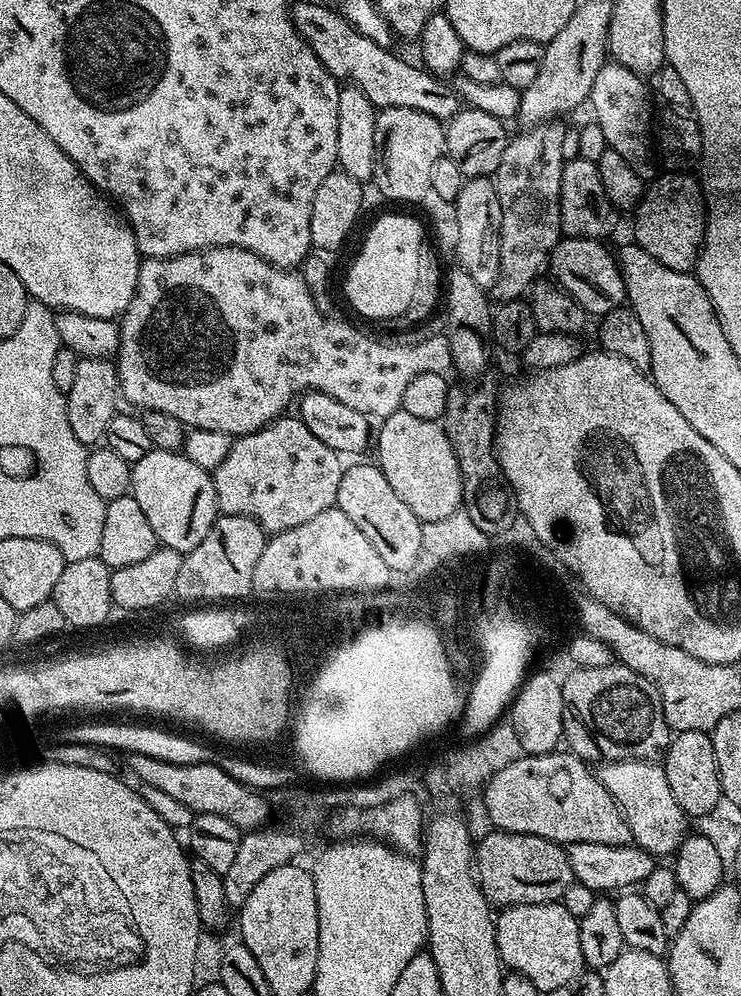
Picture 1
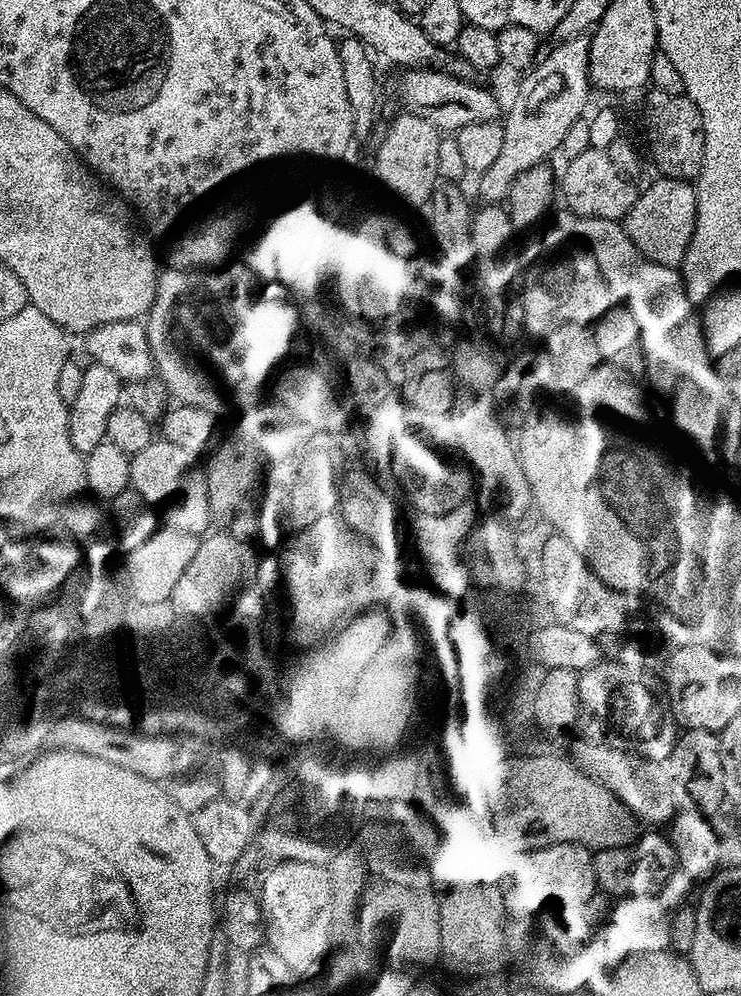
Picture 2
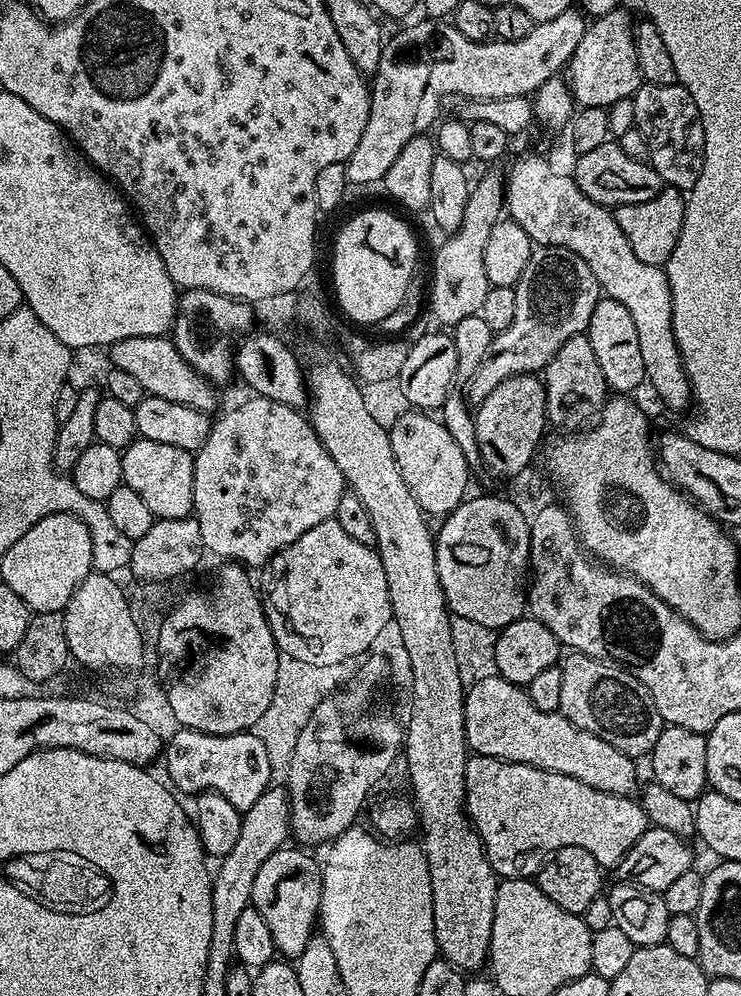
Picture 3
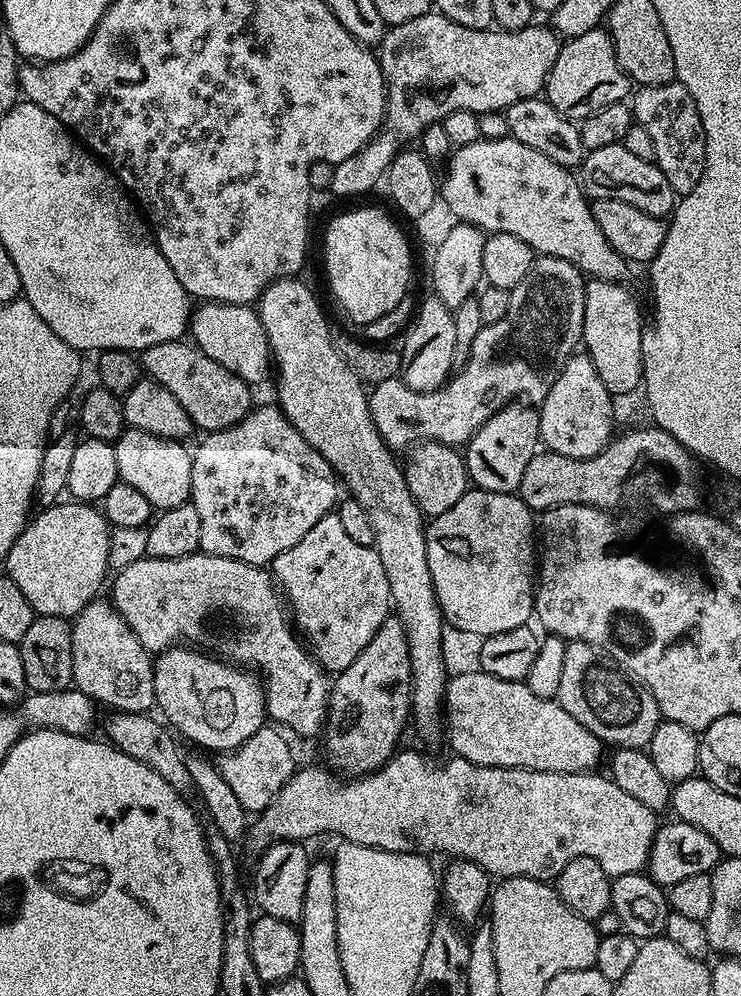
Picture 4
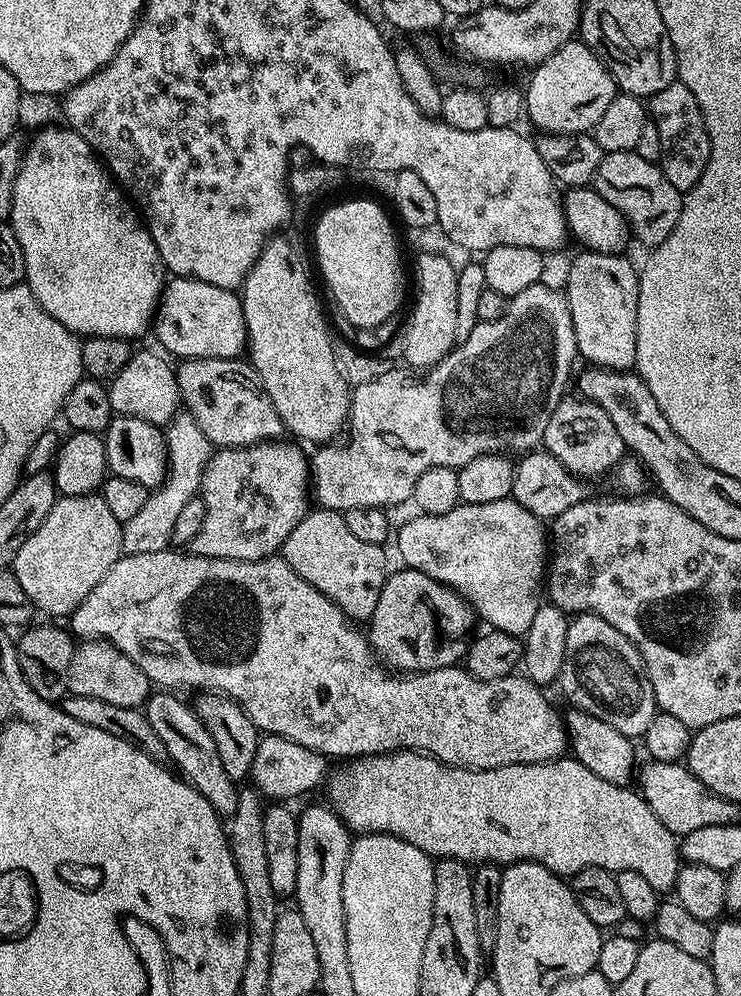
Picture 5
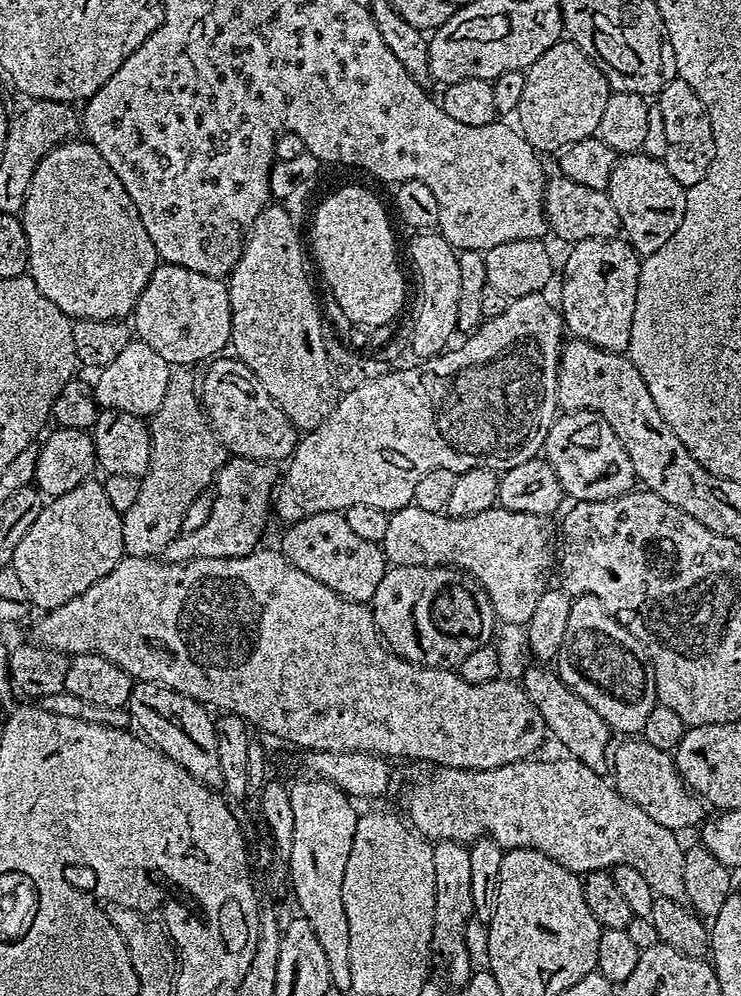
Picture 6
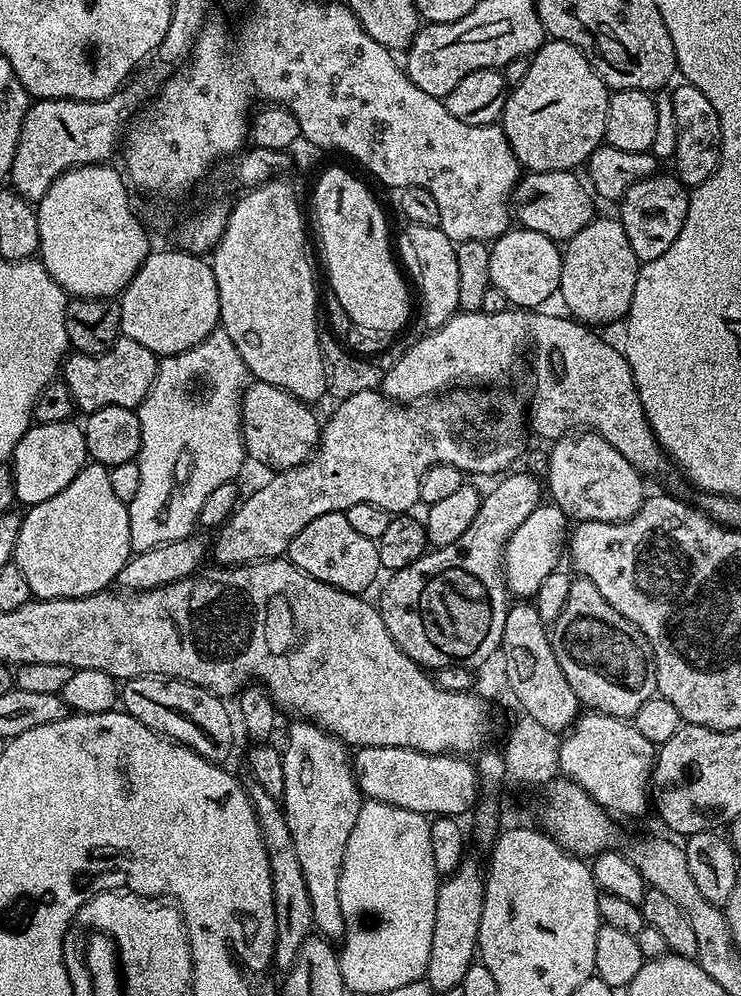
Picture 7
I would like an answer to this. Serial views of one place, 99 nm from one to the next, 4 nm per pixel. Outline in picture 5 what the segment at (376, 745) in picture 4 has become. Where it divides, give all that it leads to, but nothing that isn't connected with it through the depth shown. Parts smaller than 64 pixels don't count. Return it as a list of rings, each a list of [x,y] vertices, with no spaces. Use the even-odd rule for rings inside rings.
[[[404,566],[401,572],[393,571],[382,586],[382,594],[378,594],[378,606],[374,606],[374,614],[367,621],[366,639],[371,651],[376,652],[392,668],[397,668],[397,673],[419,674],[429,672],[435,668],[451,668],[454,660],[448,656],[440,656],[440,636],[449,636],[456,640],[464,636],[472,628],[474,621],[471,609],[464,604],[459,595],[438,583],[434,578],[422,574],[418,570]]]

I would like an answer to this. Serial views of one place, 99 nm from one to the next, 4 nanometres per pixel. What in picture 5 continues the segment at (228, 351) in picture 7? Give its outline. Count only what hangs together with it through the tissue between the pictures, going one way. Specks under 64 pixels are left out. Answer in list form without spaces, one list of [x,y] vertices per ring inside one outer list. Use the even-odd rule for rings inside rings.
[[[187,414],[177,415],[176,419],[166,428],[168,456],[170,459],[170,475],[163,486],[149,495],[146,506],[132,519],[130,526],[122,527],[121,553],[150,554],[162,552],[169,547],[174,518],[178,518],[178,510],[186,506],[186,502],[197,499],[200,491],[200,478],[204,473],[204,465],[212,456],[214,445],[198,430],[196,421]]]

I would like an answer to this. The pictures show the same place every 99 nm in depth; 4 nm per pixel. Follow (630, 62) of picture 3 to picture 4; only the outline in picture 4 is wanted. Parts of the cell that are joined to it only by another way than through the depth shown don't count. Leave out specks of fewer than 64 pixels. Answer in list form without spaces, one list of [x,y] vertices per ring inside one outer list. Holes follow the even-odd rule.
[[[598,27],[594,30],[586,30],[586,34],[578,34],[577,36],[565,39],[561,43],[558,58],[548,75],[546,99],[548,103],[554,106],[554,110],[558,110],[573,122],[579,122],[584,117],[594,114],[606,106],[627,101],[630,96],[630,88],[628,92],[628,87],[630,87],[630,81],[616,57],[612,33],[603,27]]]

